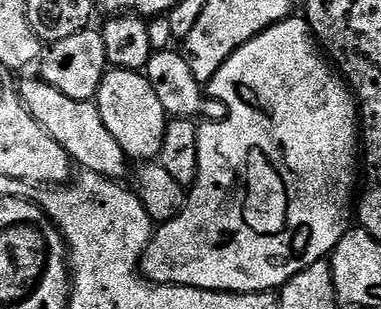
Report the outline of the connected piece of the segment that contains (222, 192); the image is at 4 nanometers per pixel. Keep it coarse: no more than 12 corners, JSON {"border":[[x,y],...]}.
{"border":[[307,18],[206,85],[153,285],[272,293],[350,230],[358,104]]}

